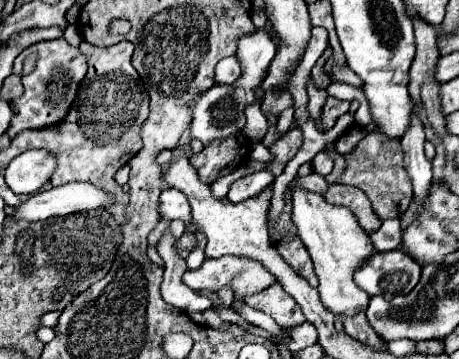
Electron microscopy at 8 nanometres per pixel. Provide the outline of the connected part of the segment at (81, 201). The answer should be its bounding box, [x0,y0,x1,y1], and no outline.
[16,181,112,221]

